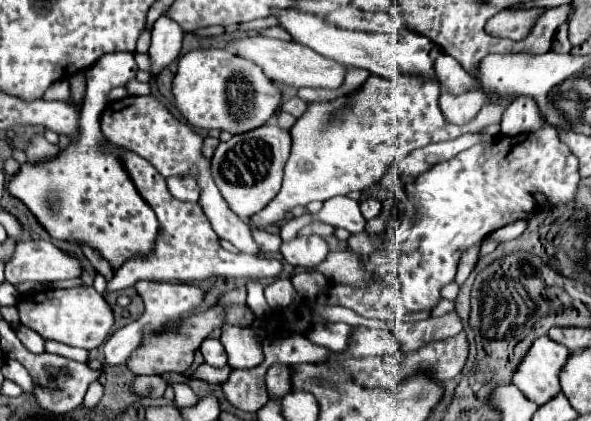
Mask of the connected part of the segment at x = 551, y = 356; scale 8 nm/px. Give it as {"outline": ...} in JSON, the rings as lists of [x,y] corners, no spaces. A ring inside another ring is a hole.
{"outline":[[[540,337],[532,343],[520,369],[514,373],[514,385],[534,403],[544,405],[554,399],[560,387],[560,371],[568,361],[570,351],[552,341],[550,337]]]}

